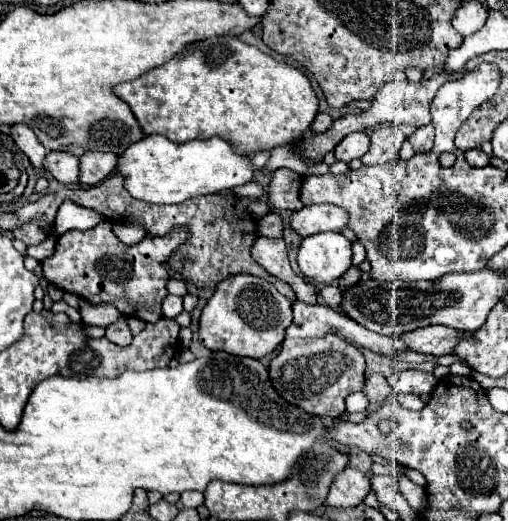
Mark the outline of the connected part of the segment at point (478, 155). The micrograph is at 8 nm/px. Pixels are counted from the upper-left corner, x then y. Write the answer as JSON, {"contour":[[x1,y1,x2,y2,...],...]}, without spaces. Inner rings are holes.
{"contour":[[474,148,474,150,466,152,466,162,474,168,484,168,484,166,490,164,490,158,480,148]]}

